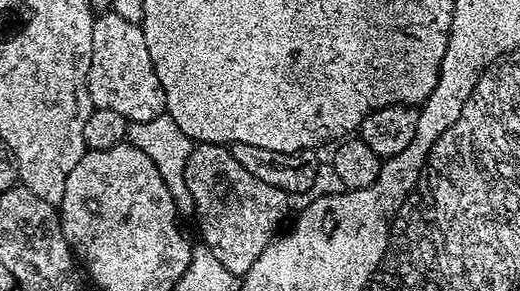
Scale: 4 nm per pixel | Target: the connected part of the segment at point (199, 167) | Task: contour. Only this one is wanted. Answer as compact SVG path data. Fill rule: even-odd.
M218 142L192 145L189 160L185 160L185 184L189 188L189 196L193 196L195 205L193 218L194 221L199 221L199 234L203 237L202 245L209 252L213 252L213 256L217 256L217 260L221 260L221 264L225 264L225 268L229 268L229 272L233 275L247 274L249 268L253 268L254 262L257 261L257 256L261 256L261 252L265 252L267 245L280 233L279 225L283 221L284 223L288 221L289 195L281 188L273 188L273 184L265 184L265 180L257 180L257 176L245 172L245 168L241 168L241 164L233 160L230 149Z

